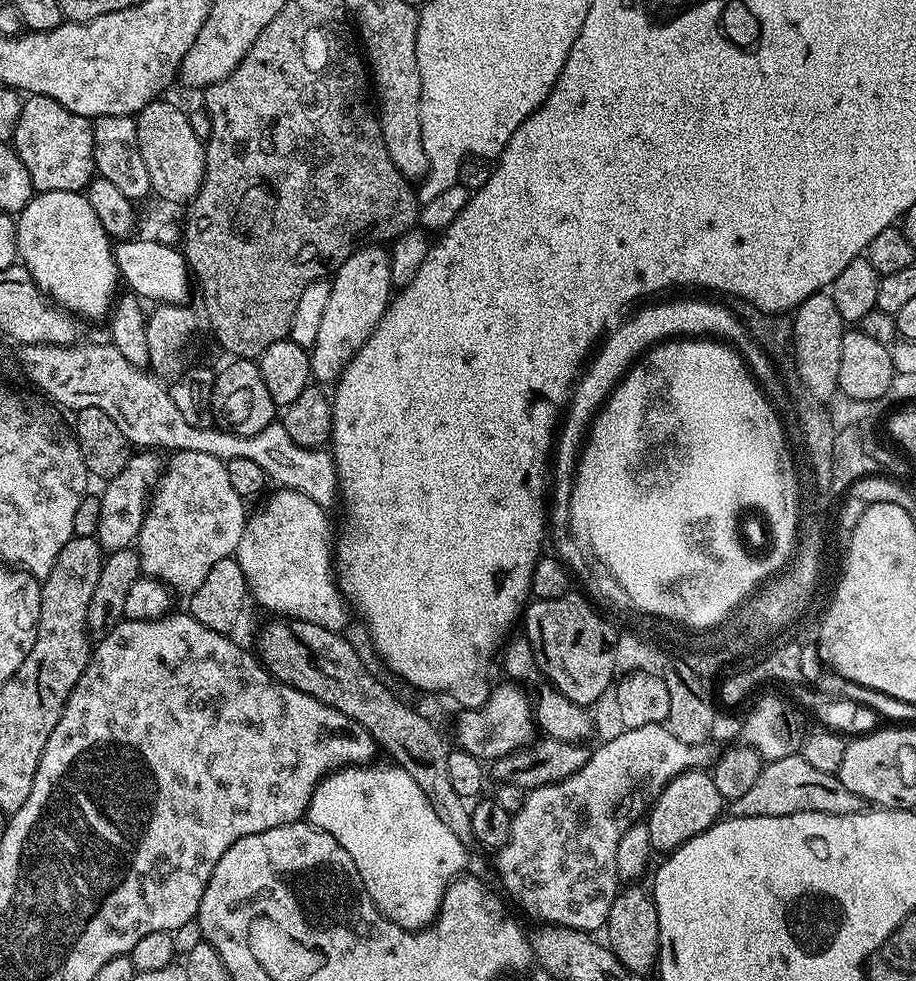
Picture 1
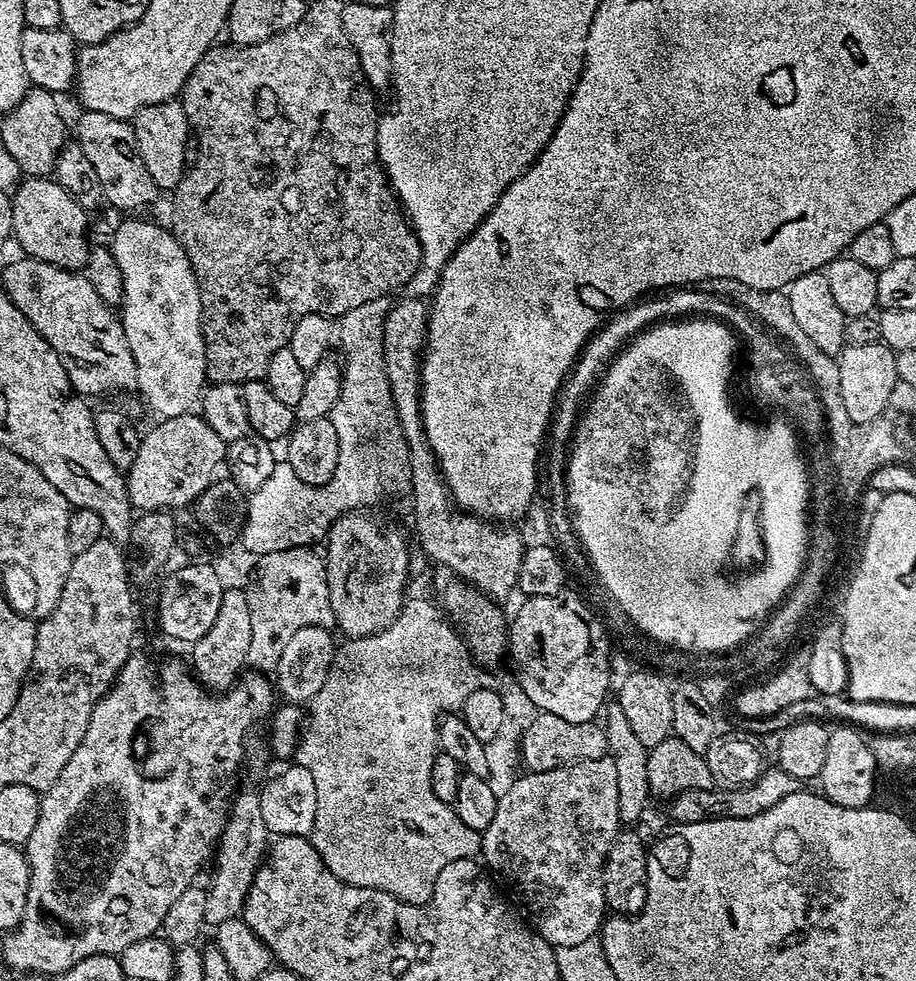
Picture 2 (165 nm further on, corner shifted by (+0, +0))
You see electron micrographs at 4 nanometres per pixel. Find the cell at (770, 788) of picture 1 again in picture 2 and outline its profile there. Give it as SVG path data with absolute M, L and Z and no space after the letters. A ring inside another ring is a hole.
M779 766L765 767L760 776L752 784L740 789L707 788L706 790L682 790L667 801L669 821L677 824L693 824L707 820L729 820L730 818L754 818L770 806L782 802L791 792L797 791L798 781L790 778L786 770Z

